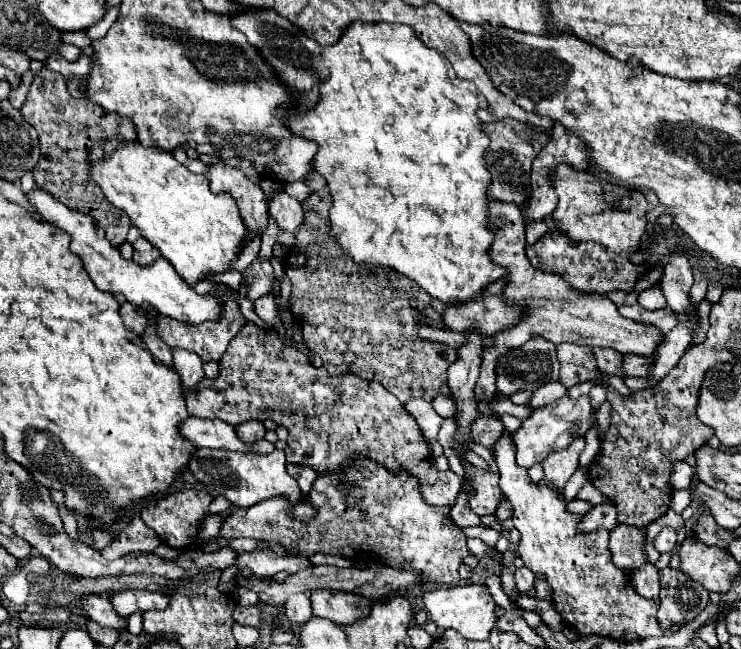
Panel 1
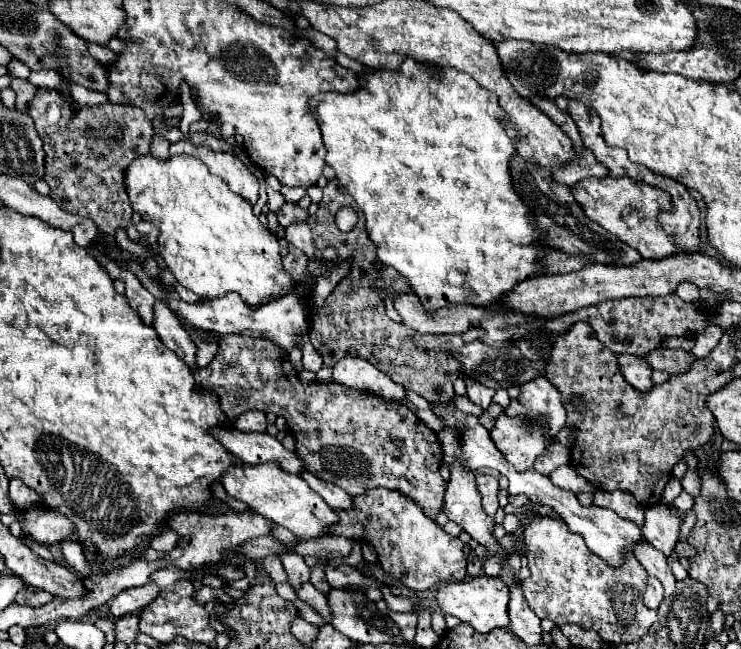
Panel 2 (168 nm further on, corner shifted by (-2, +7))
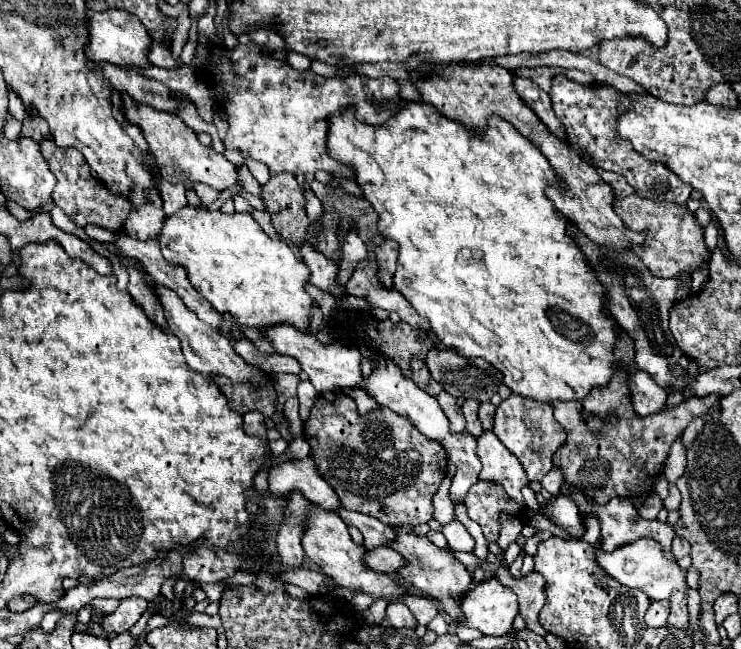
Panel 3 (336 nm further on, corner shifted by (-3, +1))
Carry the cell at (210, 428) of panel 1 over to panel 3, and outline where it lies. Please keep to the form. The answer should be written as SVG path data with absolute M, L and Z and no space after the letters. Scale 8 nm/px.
M312 458L286 460L272 466L268 490L274 494L290 494L292 490L298 490L310 502L316 502L326 510L336 510L340 506L336 492L324 478L320 478L320 474L316 472L316 464L312 464Z

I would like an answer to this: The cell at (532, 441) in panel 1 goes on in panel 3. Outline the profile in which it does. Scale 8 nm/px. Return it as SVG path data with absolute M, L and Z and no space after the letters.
M492 430L484 432L478 438L478 454L482 460L480 480L492 480L502 484L508 496L524 508L526 502L520 490L528 484L528 476L520 460L514 454L510 454L510 450L498 440L498 436Z

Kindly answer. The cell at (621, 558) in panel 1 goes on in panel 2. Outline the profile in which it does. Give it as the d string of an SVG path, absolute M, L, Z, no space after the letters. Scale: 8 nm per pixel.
M641 542L637 544L635 548L635 558L641 562L641 566L651 574L651 576L657 576L665 588L665 596L671 596L675 592L675 576L663 556L663 552L659 552L657 548L653 548L651 544L647 542Z

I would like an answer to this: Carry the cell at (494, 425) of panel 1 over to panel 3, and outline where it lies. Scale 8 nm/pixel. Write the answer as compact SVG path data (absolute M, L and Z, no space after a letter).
M484 402L484 404L480 404L478 418L480 418L480 422L482 422L482 428L484 428L484 430L492 430L494 414L496 414L496 406L492 406L490 402Z

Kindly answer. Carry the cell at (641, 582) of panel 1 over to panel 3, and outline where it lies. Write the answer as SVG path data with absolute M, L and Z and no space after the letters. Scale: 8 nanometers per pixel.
M654 600L644 616L646 624L648 626L664 626L666 624L666 618L668 618L668 600Z

